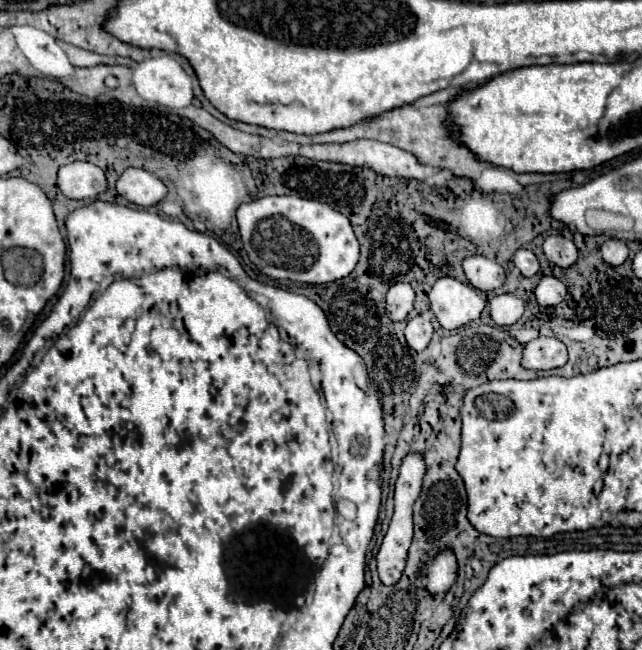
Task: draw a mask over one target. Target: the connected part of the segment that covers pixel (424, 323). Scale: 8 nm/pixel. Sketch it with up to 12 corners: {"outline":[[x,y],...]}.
{"outline":[[414,316],[406,324],[406,342],[420,352],[432,338],[428,316]]}

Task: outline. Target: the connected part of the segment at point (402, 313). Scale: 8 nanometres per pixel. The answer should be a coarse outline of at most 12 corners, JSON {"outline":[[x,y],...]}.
{"outline":[[394,284],[386,294],[392,322],[404,320],[414,308],[410,284]]}

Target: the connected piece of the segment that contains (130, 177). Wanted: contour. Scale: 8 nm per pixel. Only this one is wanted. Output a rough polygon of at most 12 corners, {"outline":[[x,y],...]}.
{"outline":[[128,168],[116,190],[136,206],[156,206],[166,186],[152,172]]}

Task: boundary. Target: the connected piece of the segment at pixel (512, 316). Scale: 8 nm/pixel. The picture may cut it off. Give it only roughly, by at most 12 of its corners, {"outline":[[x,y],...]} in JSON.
{"outline":[[512,294],[490,300],[498,326],[512,326],[524,314],[524,302]]}

